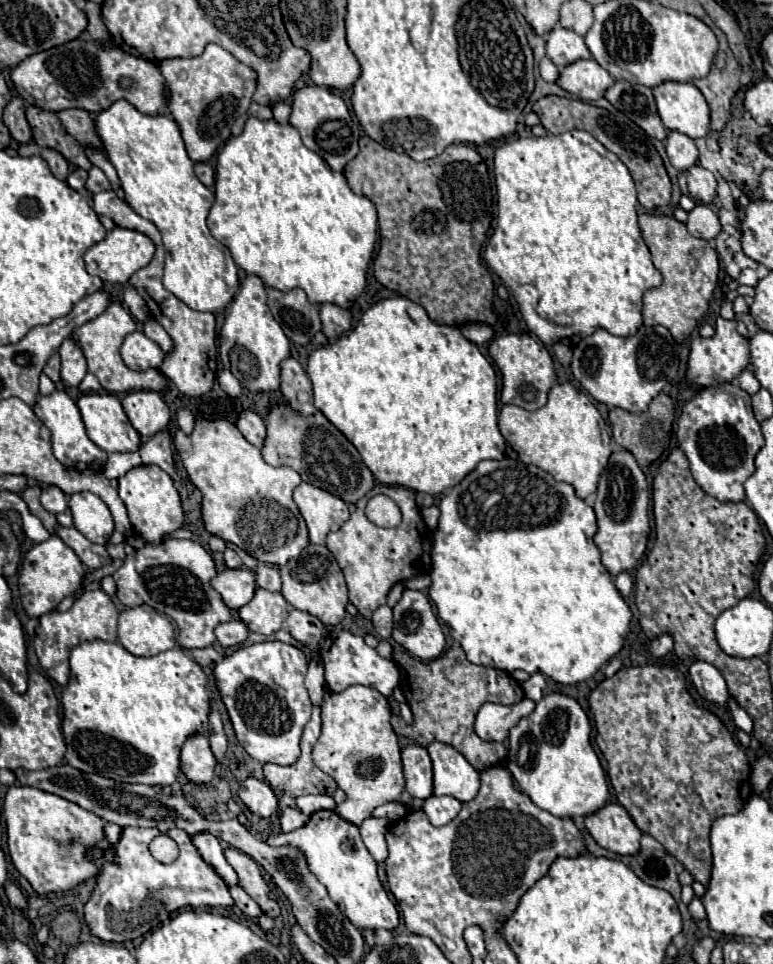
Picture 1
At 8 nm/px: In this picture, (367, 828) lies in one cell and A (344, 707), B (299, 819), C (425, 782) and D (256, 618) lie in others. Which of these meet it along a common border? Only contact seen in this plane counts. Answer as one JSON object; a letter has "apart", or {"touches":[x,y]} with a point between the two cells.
{"A":{"touches":[364,819]},"B":"apart","C":"apart","D":"apart"}

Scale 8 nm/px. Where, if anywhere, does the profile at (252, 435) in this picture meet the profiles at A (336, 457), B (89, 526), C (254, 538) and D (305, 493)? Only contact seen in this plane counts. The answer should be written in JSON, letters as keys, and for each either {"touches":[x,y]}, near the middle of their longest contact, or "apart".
{"A":{"touches":[265,432]},"B":"apart","C":{"touches":[245,437]},"D":"apart"}

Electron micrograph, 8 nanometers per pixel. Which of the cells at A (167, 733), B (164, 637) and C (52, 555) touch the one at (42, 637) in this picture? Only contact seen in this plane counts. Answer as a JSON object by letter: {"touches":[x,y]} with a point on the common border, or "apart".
{"A":{"touches":[77,645]},"B":{"touches":[116,626]},"C":{"touches":[46,613]}}

